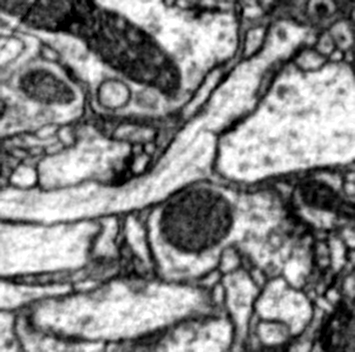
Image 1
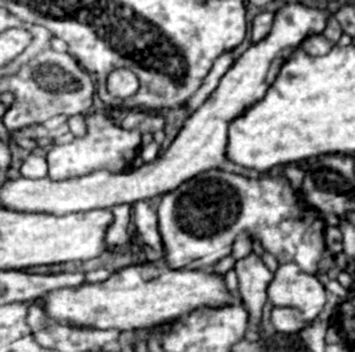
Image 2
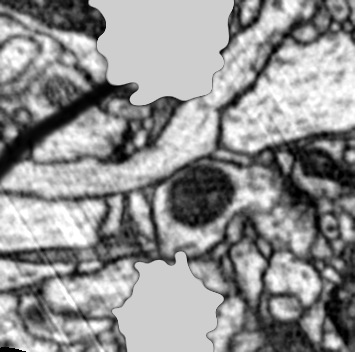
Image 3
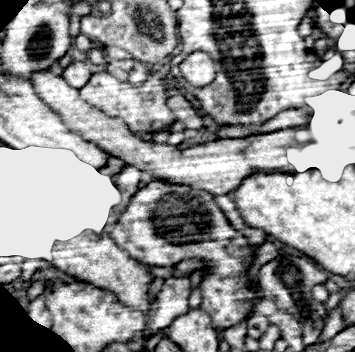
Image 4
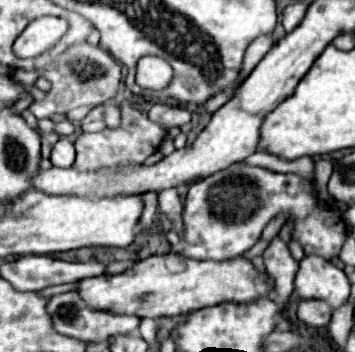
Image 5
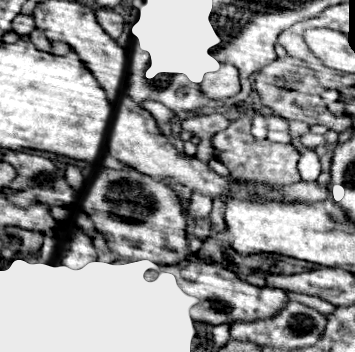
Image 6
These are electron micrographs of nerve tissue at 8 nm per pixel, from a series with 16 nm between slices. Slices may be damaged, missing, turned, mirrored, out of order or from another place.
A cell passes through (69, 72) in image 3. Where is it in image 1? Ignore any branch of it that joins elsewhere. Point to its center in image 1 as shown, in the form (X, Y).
(42, 93)

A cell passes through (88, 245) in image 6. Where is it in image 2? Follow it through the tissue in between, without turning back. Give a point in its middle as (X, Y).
(255, 277)

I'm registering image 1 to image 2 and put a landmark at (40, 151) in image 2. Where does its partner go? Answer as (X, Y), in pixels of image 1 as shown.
(30, 161)

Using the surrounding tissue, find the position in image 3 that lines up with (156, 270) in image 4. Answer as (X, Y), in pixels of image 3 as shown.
(216, 250)

